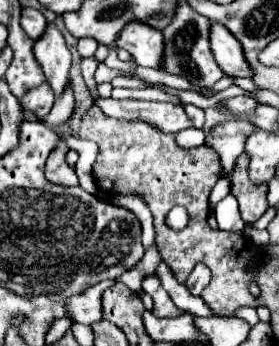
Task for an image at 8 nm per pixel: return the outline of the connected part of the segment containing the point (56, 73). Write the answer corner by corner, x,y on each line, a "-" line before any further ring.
48,23
46,33
40,39
36,39
34,55
42,65
46,79
54,89
56,97
60,97
60,93
68,85
68,71
70,71
72,57
60,29
54,23

